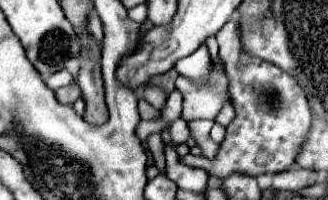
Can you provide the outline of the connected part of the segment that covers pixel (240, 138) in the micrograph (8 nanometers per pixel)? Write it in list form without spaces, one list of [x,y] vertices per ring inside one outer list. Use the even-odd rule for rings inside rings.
[[[229,20],[217,32],[217,42],[219,56],[223,58],[227,66],[227,76],[231,78],[231,104],[237,116],[227,126],[225,140],[221,142],[221,148],[213,160],[193,154],[179,158],[183,164],[199,166],[209,174],[219,176],[221,180],[225,180],[233,172],[259,176],[287,170],[291,164],[295,164],[295,156],[311,128],[307,96],[297,84],[297,80],[275,64],[241,52],[235,28],[237,22]]]

